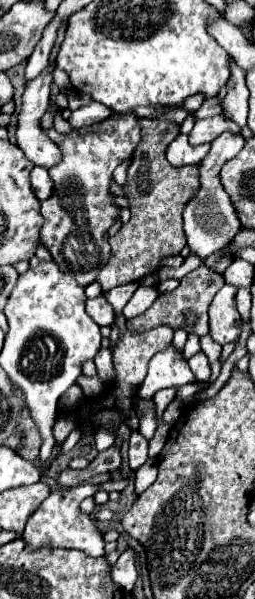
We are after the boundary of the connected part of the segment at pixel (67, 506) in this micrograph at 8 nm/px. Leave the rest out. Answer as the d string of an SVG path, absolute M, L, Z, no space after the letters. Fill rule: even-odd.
M84 483L72 489L56 489L54 493L50 493L50 497L34 511L32 519L28 519L26 529L24 529L24 539L26 543L36 549L42 545L50 545L50 547L64 547L64 549L80 549L86 555L102 555L104 553L104 541L102 541L102 533L98 531L94 519L86 513L80 513L78 505L82 499L92 497L100 487L98 485Z

